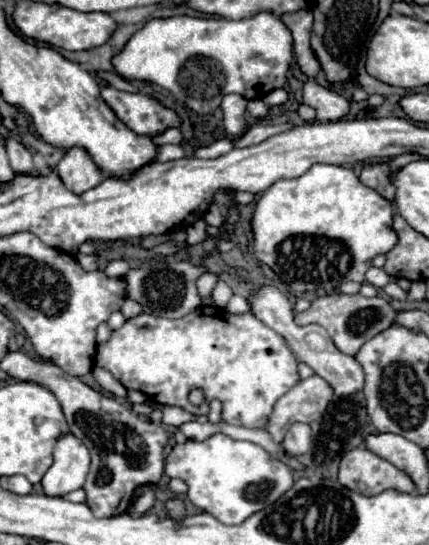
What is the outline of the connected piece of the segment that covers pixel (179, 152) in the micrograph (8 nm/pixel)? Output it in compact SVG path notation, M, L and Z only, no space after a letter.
M173 144L159 146L159 156L157 156L159 162L171 162L177 158L185 158L185 150L181 146L173 146Z

